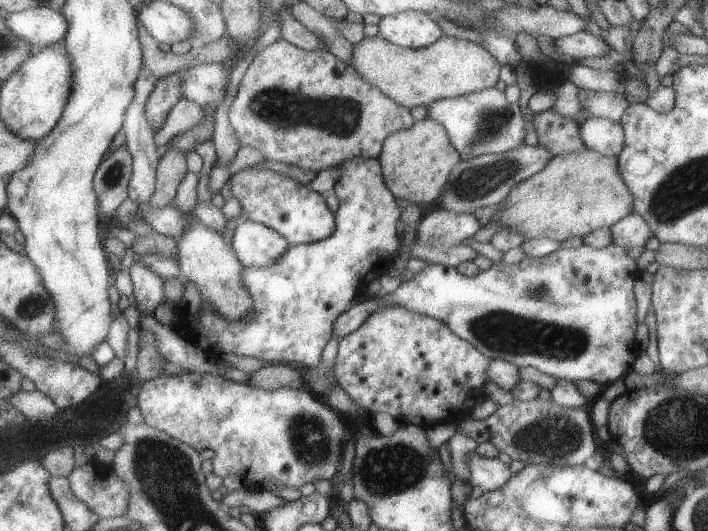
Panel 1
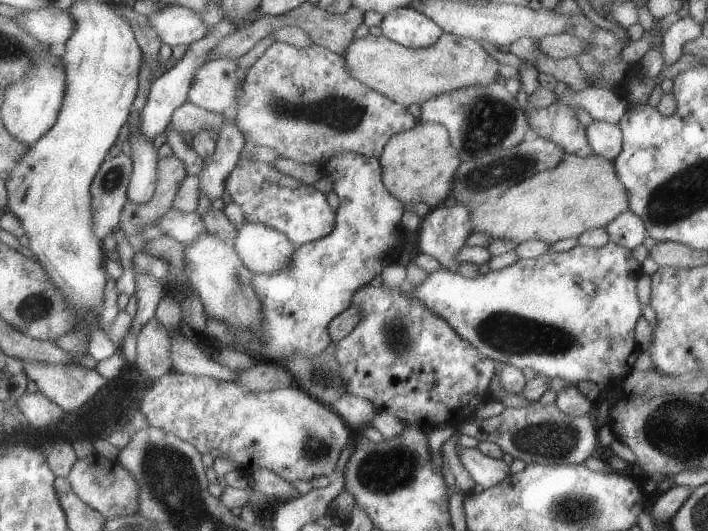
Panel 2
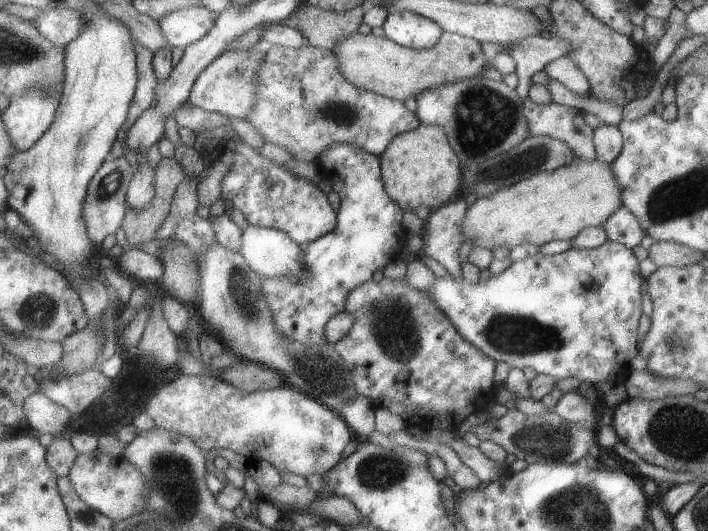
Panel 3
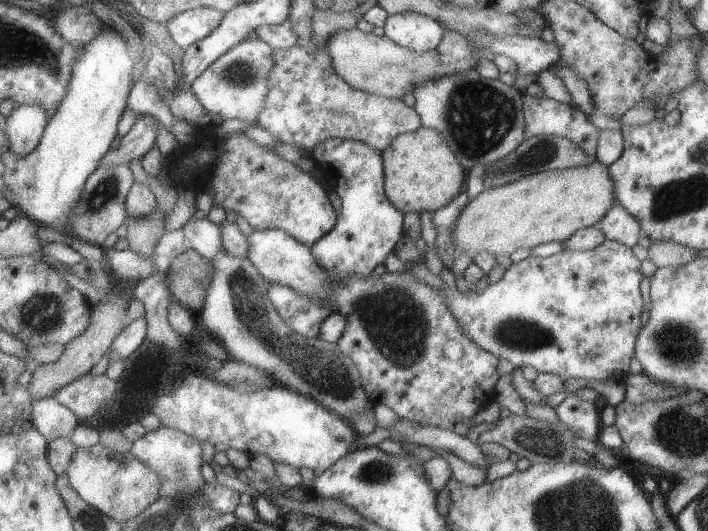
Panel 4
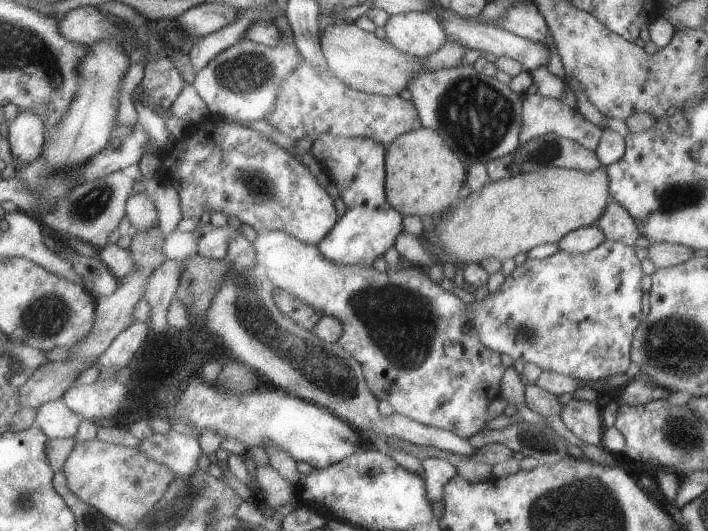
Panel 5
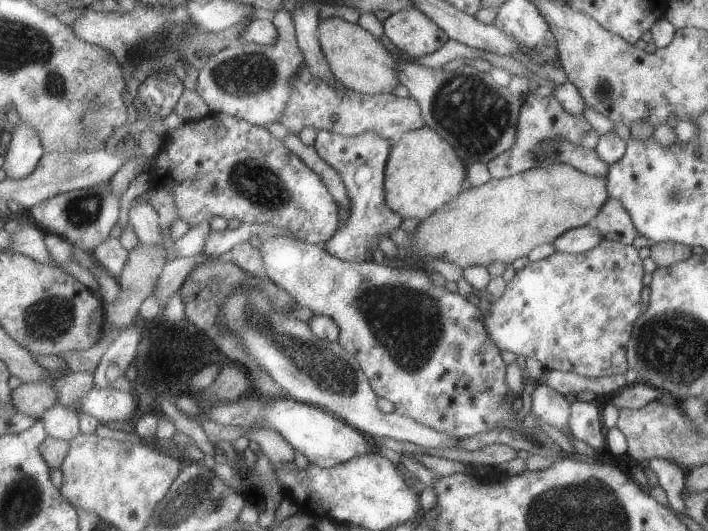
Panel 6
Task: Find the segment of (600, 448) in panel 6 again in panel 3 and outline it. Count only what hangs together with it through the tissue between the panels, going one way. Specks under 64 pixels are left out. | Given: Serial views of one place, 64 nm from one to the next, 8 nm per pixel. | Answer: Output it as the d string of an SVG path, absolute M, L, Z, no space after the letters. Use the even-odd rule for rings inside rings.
M576 390L563 393L553 411L566 422L581 422L593 431L594 406L580 396Z

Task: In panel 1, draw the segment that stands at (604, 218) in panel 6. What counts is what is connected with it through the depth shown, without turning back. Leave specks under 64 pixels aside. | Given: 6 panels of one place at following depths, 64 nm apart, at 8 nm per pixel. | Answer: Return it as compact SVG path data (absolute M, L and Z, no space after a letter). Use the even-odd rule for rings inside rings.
M633 211L625 214L621 220L615 221L609 230L612 242L621 248L644 247L645 242L652 237L645 220Z

